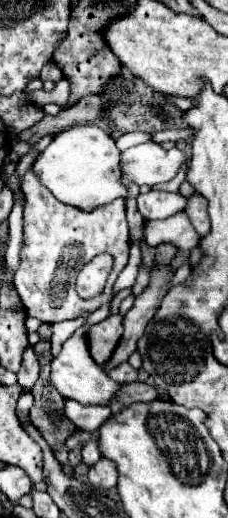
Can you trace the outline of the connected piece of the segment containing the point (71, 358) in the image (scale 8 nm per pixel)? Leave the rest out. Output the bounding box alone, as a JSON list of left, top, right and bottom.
[48,299,118,405]

